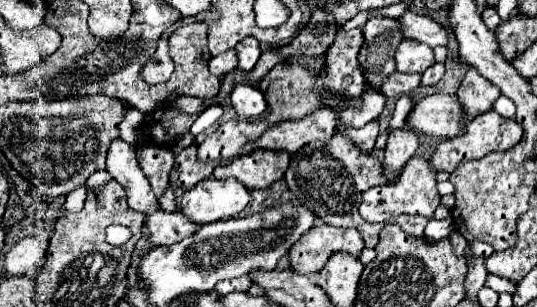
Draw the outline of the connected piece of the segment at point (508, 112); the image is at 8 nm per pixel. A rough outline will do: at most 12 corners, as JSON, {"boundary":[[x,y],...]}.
{"boundary":[[499,96],[493,110],[505,118],[515,116],[515,104],[507,96]]}

